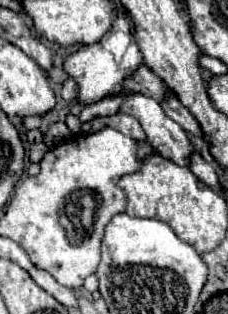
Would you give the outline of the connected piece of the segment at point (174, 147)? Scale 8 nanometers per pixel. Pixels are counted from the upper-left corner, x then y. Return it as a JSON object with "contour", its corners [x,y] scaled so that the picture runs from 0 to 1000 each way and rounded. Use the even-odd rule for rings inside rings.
{"contour":[[[592,296],[539,322],[531,354],[610,379],[645,430],[645,455],[697,494],[750,506],[776,525],[829,525],[829,487],[846,481],[846,462],[829,455],[820,424],[794,411],[794,398],[715,360],[680,315]]]}

